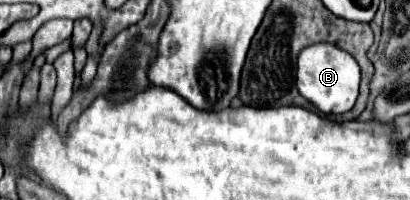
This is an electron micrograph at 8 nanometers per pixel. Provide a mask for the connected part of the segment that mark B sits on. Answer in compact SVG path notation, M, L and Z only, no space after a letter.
M314 43L300 51L297 58L296 87L322 113L350 111L358 97L358 83L360 83L360 67L348 51L332 43Z

